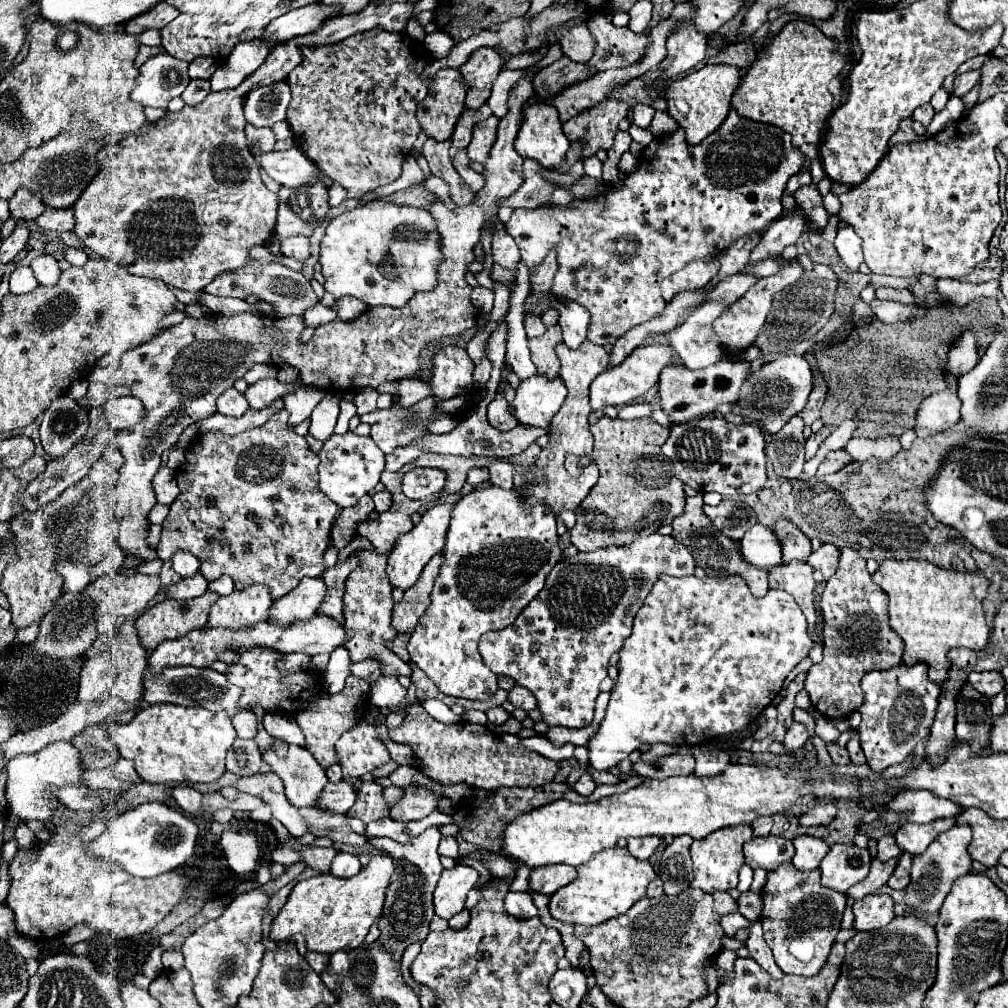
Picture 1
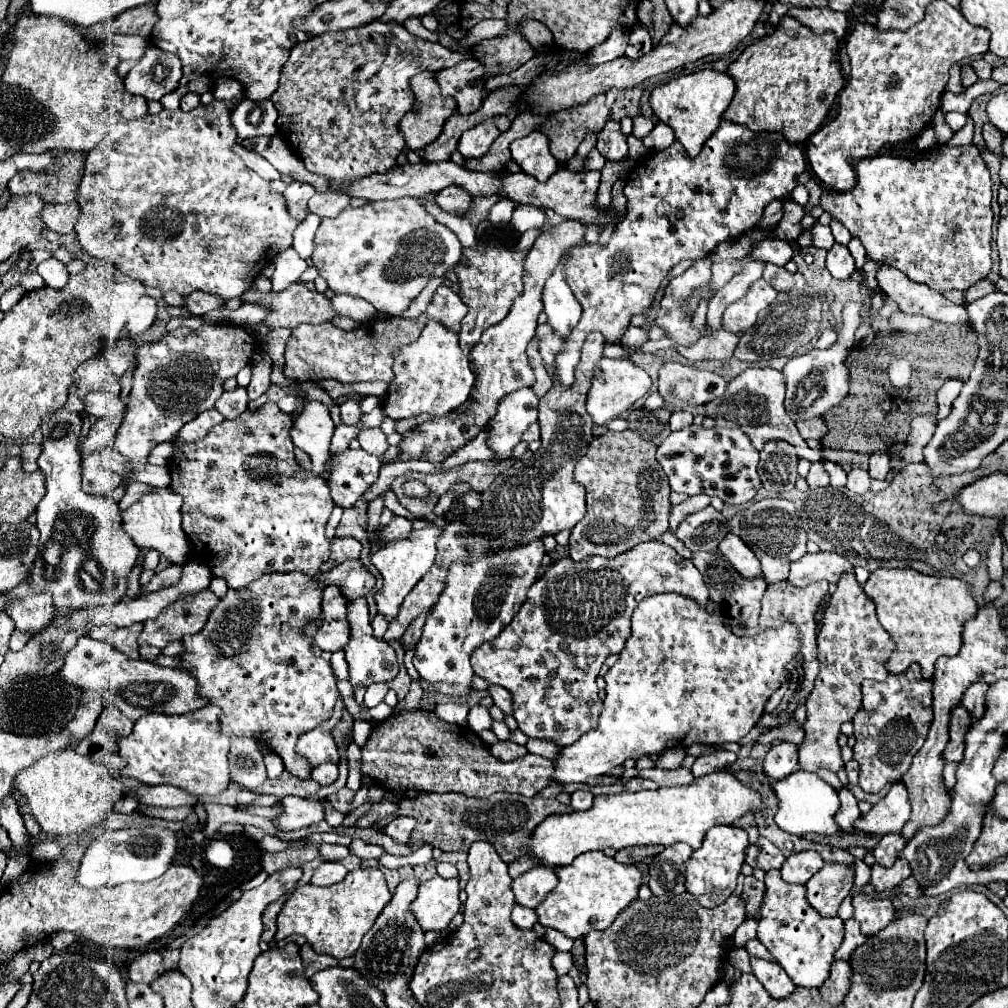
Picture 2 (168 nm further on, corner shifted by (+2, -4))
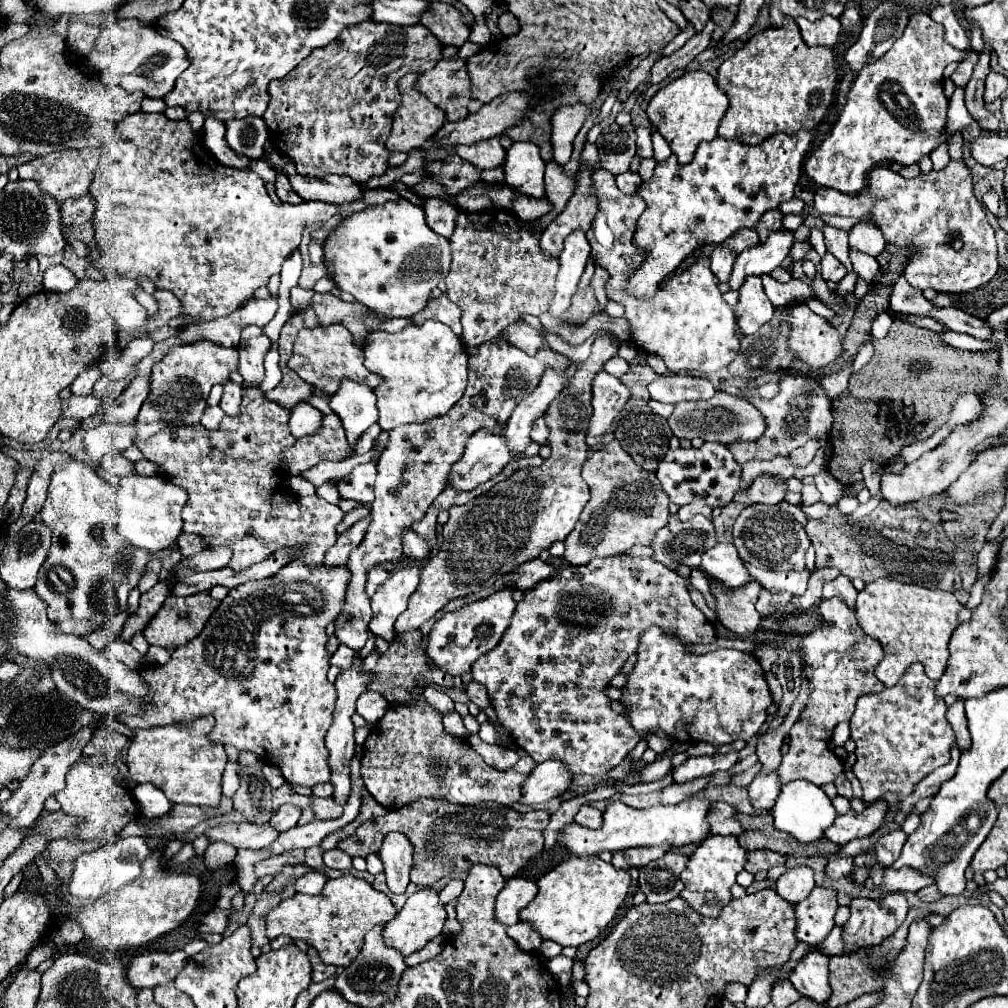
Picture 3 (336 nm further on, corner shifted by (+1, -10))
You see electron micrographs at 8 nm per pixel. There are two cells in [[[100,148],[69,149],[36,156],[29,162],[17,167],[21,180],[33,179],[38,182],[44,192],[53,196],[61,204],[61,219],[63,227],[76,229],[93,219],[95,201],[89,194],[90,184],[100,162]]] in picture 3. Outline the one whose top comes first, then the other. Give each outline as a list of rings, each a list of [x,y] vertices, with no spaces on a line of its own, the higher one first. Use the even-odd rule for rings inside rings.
[[[100,148],[69,149],[36,156],[29,162],[24,162],[17,167],[21,180],[33,179],[38,182],[44,192],[53,196],[59,204],[70,198],[80,198],[89,193],[90,184],[98,169],[100,162]]]
[[[88,193],[80,198],[70,198],[61,205],[61,219],[63,227],[69,226],[76,229],[83,226],[85,222],[93,219],[95,201]]]

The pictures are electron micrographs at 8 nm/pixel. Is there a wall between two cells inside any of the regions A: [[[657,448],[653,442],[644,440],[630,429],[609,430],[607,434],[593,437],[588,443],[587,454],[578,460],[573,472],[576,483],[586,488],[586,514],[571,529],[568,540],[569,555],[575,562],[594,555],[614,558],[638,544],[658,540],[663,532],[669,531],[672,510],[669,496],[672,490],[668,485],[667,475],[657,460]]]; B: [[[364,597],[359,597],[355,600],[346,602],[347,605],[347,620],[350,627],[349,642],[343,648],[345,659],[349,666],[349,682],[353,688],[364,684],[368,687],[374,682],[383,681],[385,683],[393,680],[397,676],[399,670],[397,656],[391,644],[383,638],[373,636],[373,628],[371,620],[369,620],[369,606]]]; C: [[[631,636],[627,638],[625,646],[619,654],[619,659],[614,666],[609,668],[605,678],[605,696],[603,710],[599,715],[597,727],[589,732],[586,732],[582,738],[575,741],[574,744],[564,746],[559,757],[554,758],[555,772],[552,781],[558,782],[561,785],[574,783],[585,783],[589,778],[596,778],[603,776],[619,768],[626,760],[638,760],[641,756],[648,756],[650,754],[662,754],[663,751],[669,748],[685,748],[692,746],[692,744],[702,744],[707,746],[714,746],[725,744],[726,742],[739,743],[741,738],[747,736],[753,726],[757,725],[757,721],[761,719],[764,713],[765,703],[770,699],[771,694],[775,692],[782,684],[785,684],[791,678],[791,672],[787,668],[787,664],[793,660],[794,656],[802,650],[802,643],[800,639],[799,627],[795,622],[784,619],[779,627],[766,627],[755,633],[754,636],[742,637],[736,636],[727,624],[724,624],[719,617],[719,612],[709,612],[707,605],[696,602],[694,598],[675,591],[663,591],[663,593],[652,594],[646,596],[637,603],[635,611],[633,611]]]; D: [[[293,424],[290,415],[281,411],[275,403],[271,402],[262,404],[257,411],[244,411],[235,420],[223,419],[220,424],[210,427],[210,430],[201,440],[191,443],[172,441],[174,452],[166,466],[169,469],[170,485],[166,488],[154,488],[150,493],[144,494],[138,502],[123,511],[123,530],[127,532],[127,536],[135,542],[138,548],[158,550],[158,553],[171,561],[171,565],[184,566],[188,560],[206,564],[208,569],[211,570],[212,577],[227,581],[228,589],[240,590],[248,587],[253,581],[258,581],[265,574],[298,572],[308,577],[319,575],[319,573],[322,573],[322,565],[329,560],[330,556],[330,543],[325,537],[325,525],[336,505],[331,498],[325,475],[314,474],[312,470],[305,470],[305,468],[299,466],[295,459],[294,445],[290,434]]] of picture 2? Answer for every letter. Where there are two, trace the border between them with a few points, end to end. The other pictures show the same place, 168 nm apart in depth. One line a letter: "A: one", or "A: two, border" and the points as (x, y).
A: one
B: one
C: one
D: two, border (167, 487), (170, 487), (181, 498), (181, 529), (189, 540), (189, 559)

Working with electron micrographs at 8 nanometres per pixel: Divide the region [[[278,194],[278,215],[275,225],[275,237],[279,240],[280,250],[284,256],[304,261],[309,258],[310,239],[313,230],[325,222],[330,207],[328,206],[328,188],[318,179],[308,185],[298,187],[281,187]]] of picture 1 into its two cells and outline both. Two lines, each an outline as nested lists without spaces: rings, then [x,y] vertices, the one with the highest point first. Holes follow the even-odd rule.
[[[318,179],[308,185],[281,187],[278,194],[278,215],[275,225],[275,237],[311,236],[313,230],[325,222],[330,207],[328,206],[328,188]]]
[[[292,236],[278,239],[280,250],[284,256],[296,258],[296,261],[304,261],[309,258],[310,239],[307,236]]]

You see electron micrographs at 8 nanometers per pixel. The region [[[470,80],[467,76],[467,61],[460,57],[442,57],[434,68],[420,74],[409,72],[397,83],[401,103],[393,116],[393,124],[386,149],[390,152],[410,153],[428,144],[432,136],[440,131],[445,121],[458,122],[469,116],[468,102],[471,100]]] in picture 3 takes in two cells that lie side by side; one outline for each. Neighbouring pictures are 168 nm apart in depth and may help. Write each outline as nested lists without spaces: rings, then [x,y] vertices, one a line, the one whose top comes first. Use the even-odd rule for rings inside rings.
[[[442,57],[440,60],[437,60],[434,68],[417,74],[414,86],[430,102],[444,111],[446,121],[458,122],[459,120],[464,120],[466,116],[469,116],[467,107],[468,102],[471,100],[471,85],[467,76],[467,61],[461,60],[460,57]]]
[[[409,72],[409,74],[405,74],[398,80],[397,91],[401,94],[401,103],[396,113],[394,113],[390,137],[385,144],[386,149],[390,152],[410,153],[410,151],[422,148],[424,144],[428,144],[428,140],[431,140],[432,136],[436,135],[436,132],[440,131],[446,121],[444,111],[430,102],[414,86],[416,79],[416,73]]]

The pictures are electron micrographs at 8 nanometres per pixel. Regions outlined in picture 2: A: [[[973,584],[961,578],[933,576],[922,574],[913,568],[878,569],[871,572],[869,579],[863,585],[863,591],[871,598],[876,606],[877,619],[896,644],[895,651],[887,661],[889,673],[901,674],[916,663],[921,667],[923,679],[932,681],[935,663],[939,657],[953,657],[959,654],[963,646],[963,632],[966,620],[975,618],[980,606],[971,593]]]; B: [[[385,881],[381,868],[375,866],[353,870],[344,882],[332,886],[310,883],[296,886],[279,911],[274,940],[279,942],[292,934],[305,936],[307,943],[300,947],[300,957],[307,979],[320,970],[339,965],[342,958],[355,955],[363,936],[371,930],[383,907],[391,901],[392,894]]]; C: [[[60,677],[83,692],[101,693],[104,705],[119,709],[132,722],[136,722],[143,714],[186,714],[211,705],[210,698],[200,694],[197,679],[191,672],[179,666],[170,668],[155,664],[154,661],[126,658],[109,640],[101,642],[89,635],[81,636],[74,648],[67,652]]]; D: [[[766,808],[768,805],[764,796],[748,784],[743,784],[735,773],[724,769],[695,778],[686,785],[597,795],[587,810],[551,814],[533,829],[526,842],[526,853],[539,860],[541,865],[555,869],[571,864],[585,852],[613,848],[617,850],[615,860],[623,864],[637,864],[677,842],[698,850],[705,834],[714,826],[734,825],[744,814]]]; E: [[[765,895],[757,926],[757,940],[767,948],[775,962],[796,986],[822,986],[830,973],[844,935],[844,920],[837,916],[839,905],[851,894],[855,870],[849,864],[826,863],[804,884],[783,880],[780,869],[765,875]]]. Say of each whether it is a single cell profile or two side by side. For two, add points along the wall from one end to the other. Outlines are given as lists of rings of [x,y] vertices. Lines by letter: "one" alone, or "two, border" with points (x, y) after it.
A: one
B: two, border (307, 943), (318, 953), (332, 955), (338, 961)
C: one
D: two, border (664, 846), (661, 844), (631, 845), (617, 851)
E: two, border (804, 885), (806, 888), (806, 901), (808, 903), (822, 915), (836, 916)

